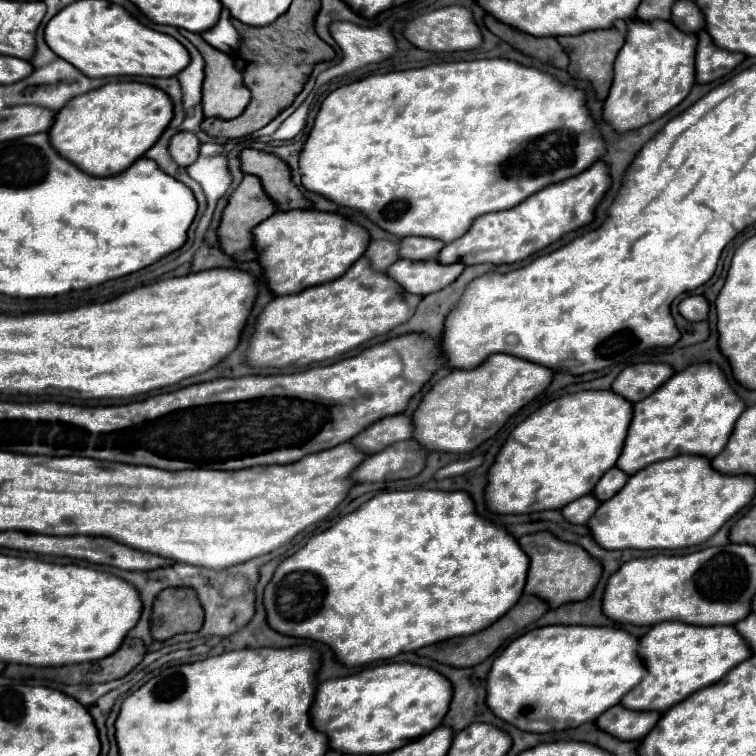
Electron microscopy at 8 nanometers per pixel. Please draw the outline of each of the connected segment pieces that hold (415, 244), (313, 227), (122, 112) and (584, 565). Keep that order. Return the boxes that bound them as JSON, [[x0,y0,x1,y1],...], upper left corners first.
[[400,237,444,261],[256,211,370,295],[50,81,172,177],[518,531,602,609]]

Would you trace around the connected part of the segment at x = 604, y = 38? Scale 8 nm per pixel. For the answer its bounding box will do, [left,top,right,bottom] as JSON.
[558,29,624,99]

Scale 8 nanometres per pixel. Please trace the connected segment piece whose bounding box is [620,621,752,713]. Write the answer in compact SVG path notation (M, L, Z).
M682 621L656 623L642 639L640 651L648 675L620 701L636 711L668 711L694 691L720 681L732 667L752 657L752 647L732 625L698 627Z

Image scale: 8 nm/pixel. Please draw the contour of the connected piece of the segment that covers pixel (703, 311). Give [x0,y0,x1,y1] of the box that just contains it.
[680,295,710,321]

